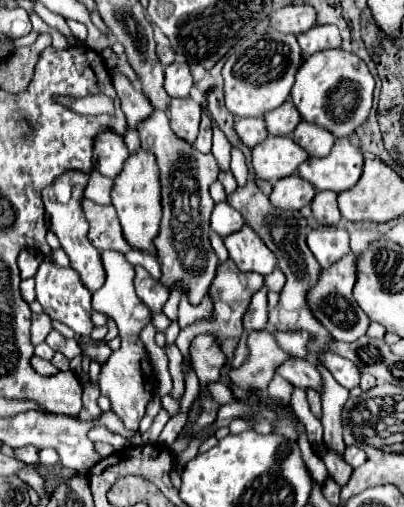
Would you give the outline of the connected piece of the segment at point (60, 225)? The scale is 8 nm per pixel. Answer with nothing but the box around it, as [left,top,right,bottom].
[42,172,104,294]

